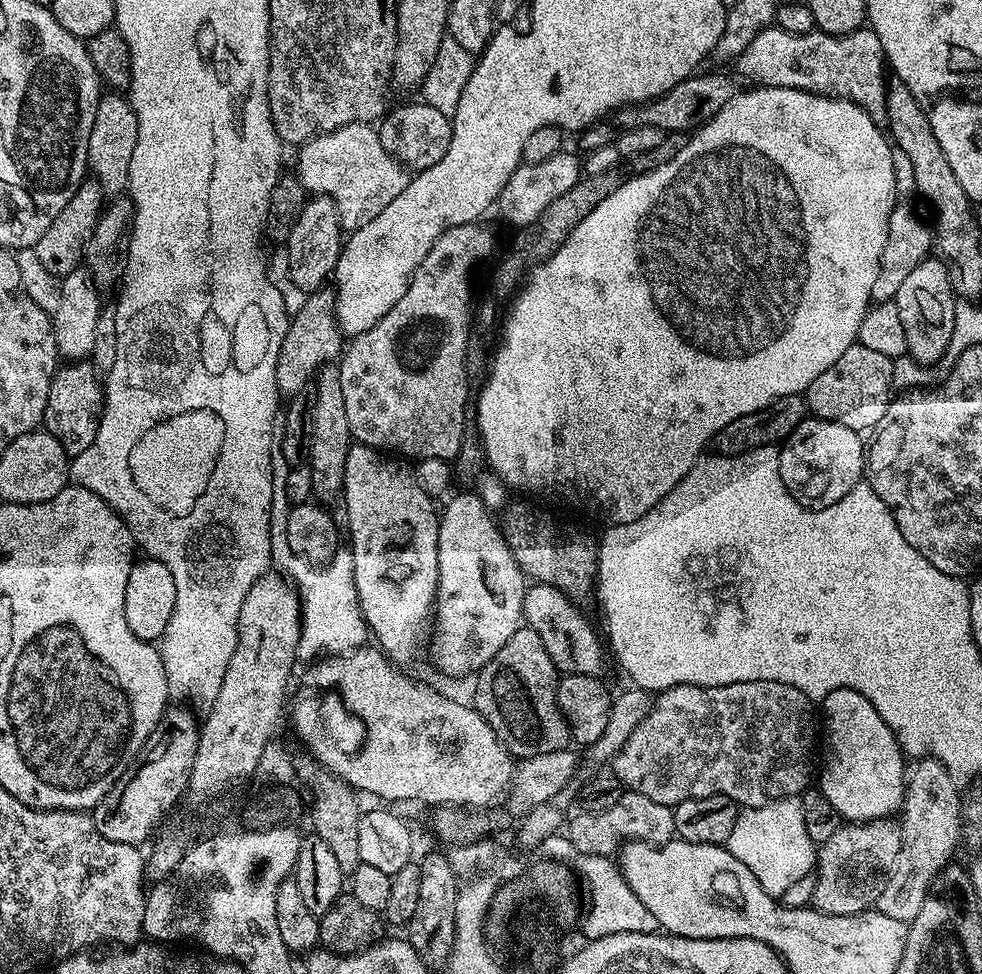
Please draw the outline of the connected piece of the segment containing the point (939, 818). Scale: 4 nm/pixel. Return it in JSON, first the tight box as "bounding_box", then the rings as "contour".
{"bounding_box":[874,758,962,922],"contour":[[[920,758],[911,765],[904,785],[904,806],[898,816],[900,825],[900,845],[898,846],[898,858],[894,858],[894,870],[890,870],[890,878],[886,878],[886,886],[882,894],[878,894],[874,905],[875,911],[886,914],[886,918],[898,918],[910,922],[922,910],[922,902],[926,902],[930,886],[936,875],[953,863],[956,847],[962,844],[962,799],[961,789],[956,780],[950,778],[946,766],[942,762],[931,758]]]}

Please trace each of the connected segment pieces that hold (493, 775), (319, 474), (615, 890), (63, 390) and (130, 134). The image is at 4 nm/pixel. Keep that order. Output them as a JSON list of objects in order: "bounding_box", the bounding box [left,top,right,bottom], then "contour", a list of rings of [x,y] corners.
[{"bounding_box":[290,646,514,810],"contour":[[[365,646],[349,650],[343,654],[328,654],[309,663],[305,668],[308,669],[304,672],[304,681],[301,682],[297,692],[295,689],[294,699],[290,704],[290,714],[292,710],[292,724],[296,727],[296,736],[308,747],[305,748],[307,755],[313,756],[322,767],[330,769],[335,776],[345,780],[349,786],[356,789],[357,793],[369,792],[370,795],[377,796],[380,799],[377,801],[380,802],[388,802],[384,800],[413,800],[416,804],[451,806],[468,810],[488,810],[484,808],[492,808],[495,804],[501,803],[503,805],[505,803],[513,784],[514,757],[490,730],[490,726],[484,721],[482,714],[476,712],[475,707],[469,706],[467,703],[465,703],[466,705],[459,704],[458,701],[451,700],[450,697],[443,696],[442,693],[435,692],[434,689],[427,688],[426,685],[419,684],[416,680],[411,680],[404,673],[407,671],[401,670],[393,664],[376,646]]]},{"bounding_box":[306,363,353,502],"contour":[[[335,363],[325,364],[314,377],[312,402],[312,437],[306,466],[312,472],[312,495],[317,501],[328,502],[344,491],[346,454],[353,446],[350,422],[346,422],[346,401],[342,398],[342,378]]]},{"bounding_box":[538,833,659,940],"contour":[[[556,833],[546,838],[538,846],[541,851],[552,862],[567,862],[577,875],[581,876],[584,883],[588,884],[588,910],[581,917],[580,927],[588,940],[597,940],[606,934],[616,933],[652,933],[659,929],[657,918],[646,906],[639,901],[638,896],[630,890],[629,884],[620,875],[619,865],[609,856],[582,854],[567,835]]]},{"bounding_box":[42,362,104,457],"contour":[[[68,362],[57,367],[42,421],[43,431],[49,432],[69,457],[82,454],[94,442],[100,420],[104,416],[104,384],[95,368],[88,362]]]},{"bounding_box":[88,91,138,198],"contour":[[[105,91],[98,102],[98,114],[94,114],[88,143],[88,172],[105,197],[115,198],[127,193],[134,146],[138,146],[138,118],[132,109],[132,101],[121,93]]]}]

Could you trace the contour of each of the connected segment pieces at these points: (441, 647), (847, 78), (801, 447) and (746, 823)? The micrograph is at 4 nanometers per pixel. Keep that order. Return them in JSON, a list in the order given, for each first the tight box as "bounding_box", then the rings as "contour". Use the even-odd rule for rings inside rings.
[{"bounding_box":[432,491,526,676],"contour":[[[475,491],[460,492],[453,495],[445,508],[439,513],[438,530],[438,586],[434,605],[434,643],[432,656],[436,664],[448,676],[468,676],[480,671],[502,645],[521,627],[524,615],[524,593],[526,577],[521,572],[510,546],[504,541],[504,533],[494,521]]]},{"bounding_box":[734,26,886,125],"contour":[[[769,26],[763,28],[758,38],[754,38],[754,42],[750,42],[750,46],[736,57],[734,67],[735,75],[741,81],[749,80],[749,85],[793,88],[819,96],[835,96],[837,100],[854,102],[875,124],[883,125],[886,121],[886,61],[882,42],[878,42],[878,34],[874,34],[871,27],[835,36],[819,30],[790,34]]]},{"bounding_box":[780,418,866,508],"contour":[[[815,418],[804,421],[789,434],[780,448],[780,473],[786,490],[804,508],[834,506],[866,472],[866,440],[850,426]]]},{"bounding_box":[726,796,818,898],"contour":[[[787,796],[766,806],[743,809],[737,815],[734,834],[730,834],[726,847],[746,870],[750,870],[750,874],[754,874],[754,878],[758,878],[758,886],[777,898],[816,867],[818,848],[812,843],[810,834],[806,834],[800,796]]]}]

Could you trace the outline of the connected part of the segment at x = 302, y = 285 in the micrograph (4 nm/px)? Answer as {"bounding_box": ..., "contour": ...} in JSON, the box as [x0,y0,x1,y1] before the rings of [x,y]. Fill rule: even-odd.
{"bounding_box":[286,195,342,294],"contour":[[[313,195],[298,214],[298,222],[294,222],[294,230],[290,230],[290,238],[286,242],[290,258],[290,278],[299,290],[311,294],[319,292],[329,283],[335,273],[336,263],[342,247],[342,229],[340,227],[340,211],[336,203],[328,196]]]}

